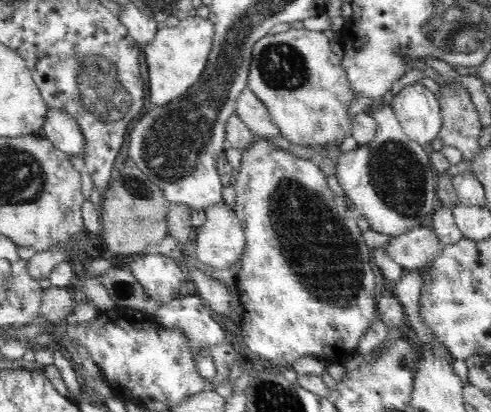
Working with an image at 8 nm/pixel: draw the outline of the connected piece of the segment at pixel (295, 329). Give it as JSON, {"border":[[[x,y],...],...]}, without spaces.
{"border":[[[255,139],[255,143],[249,150],[243,152],[242,165],[236,177],[236,204],[234,213],[239,217],[243,225],[247,242],[242,254],[242,269],[235,275],[235,282],[239,292],[239,299],[243,313],[240,325],[242,326],[243,342],[255,354],[262,356],[275,366],[291,367],[297,359],[313,356],[327,364],[343,364],[344,360],[356,352],[356,349],[370,324],[377,319],[377,297],[380,284],[375,280],[373,268],[369,264],[371,248],[365,243],[362,231],[357,226],[357,214],[347,207],[343,197],[336,195],[328,185],[327,175],[321,170],[317,163],[309,159],[301,159],[295,155],[282,152],[273,146],[268,146],[265,139]]]}

